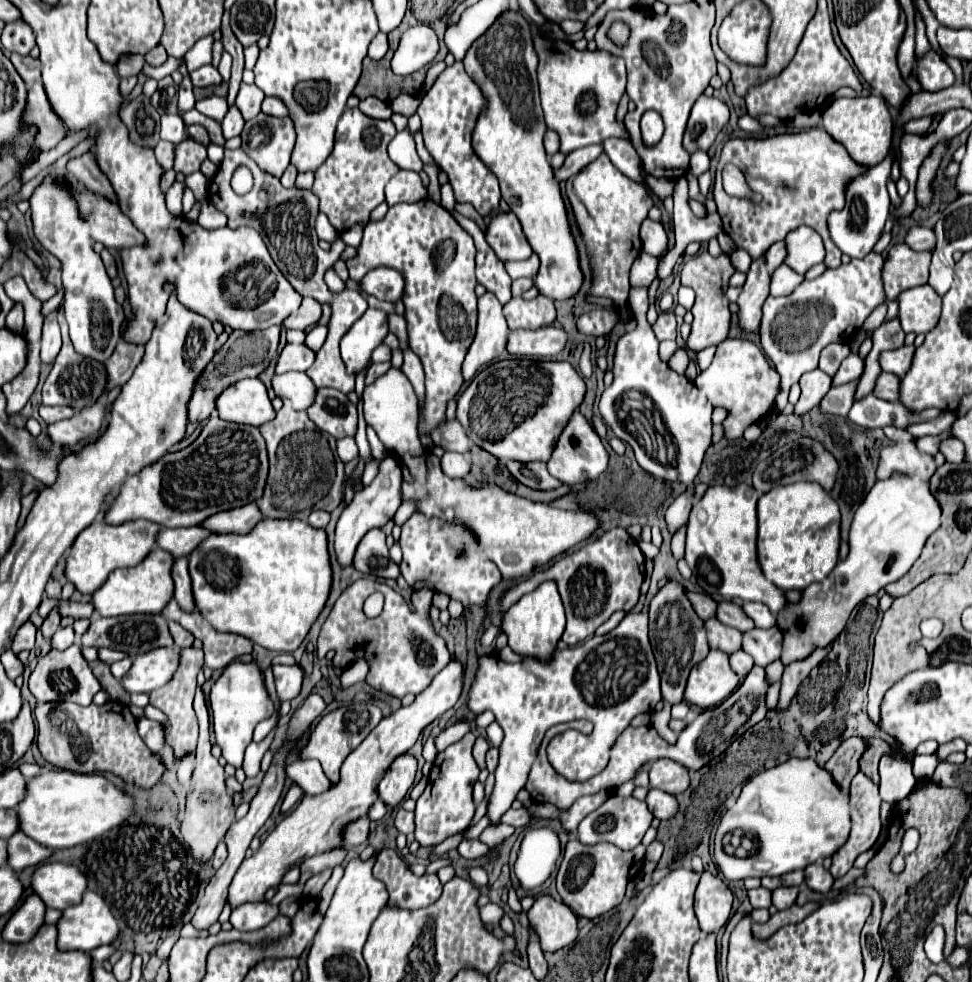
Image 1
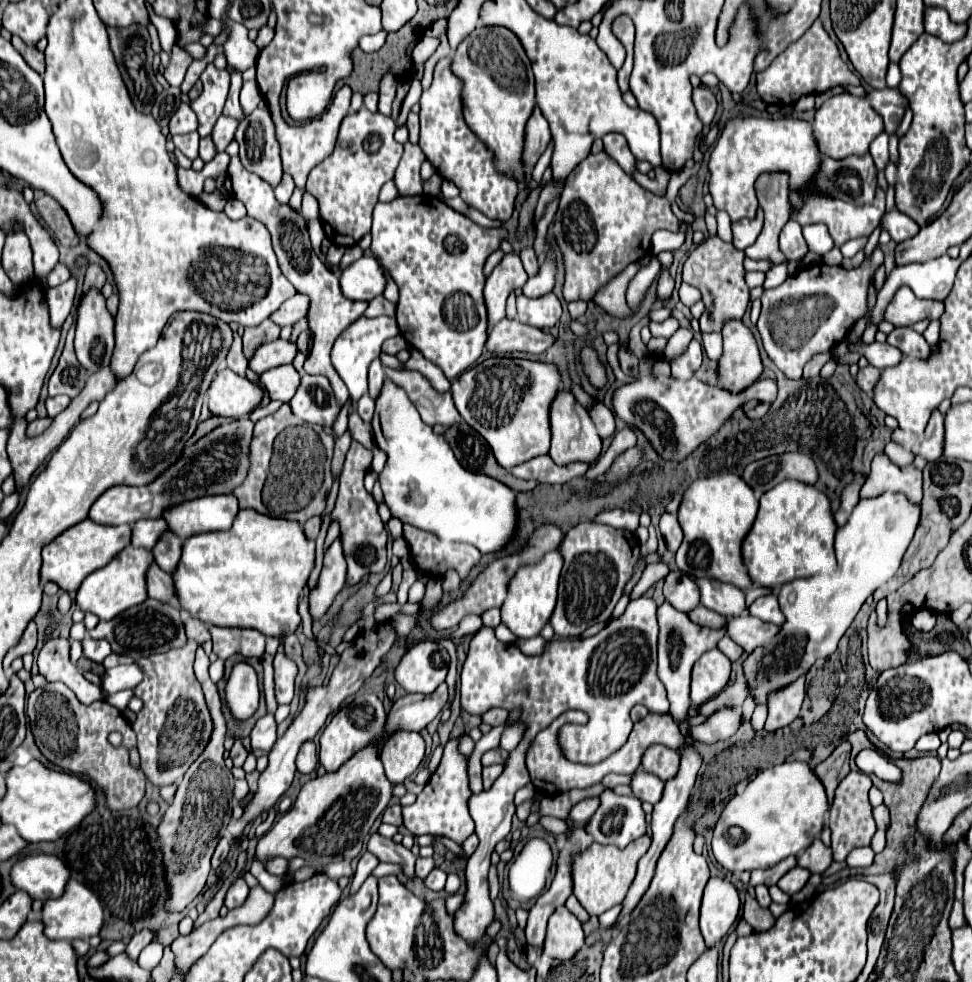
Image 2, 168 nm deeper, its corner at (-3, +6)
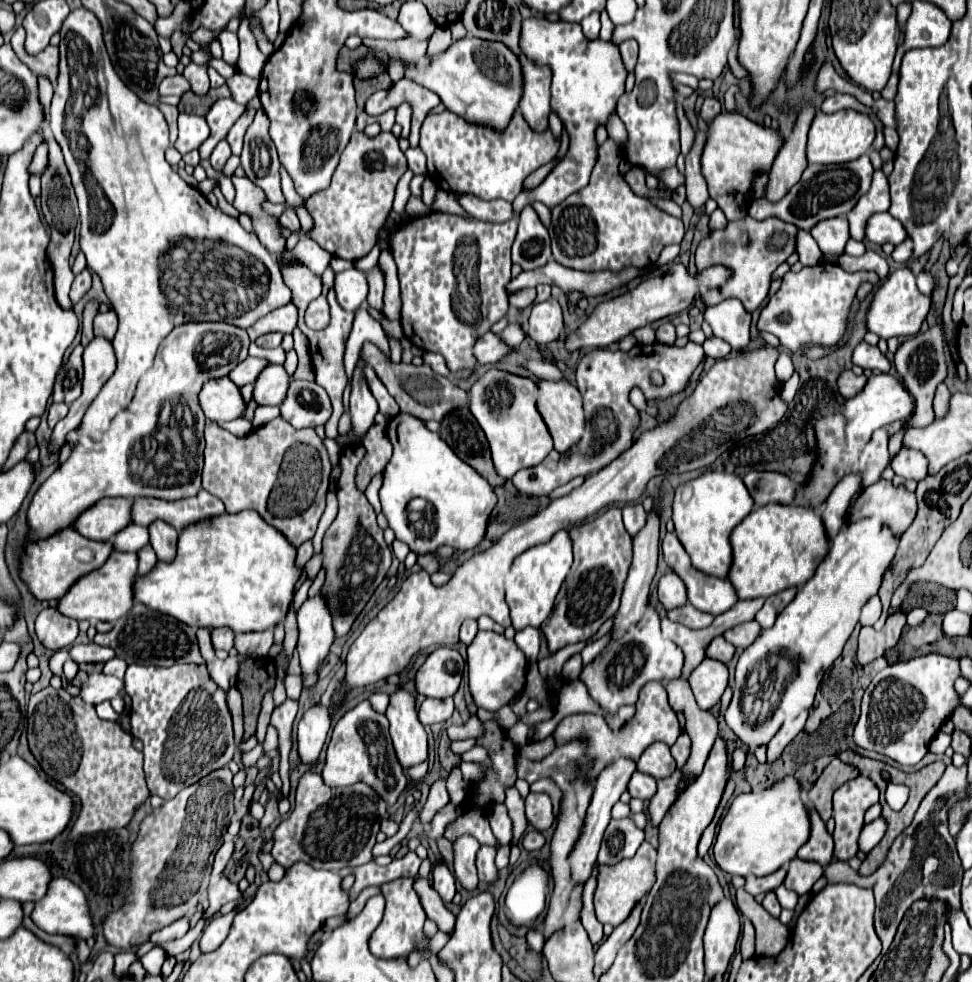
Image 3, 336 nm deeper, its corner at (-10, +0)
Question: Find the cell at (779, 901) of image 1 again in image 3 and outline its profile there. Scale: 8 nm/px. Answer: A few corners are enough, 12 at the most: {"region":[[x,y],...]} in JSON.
{"region":[[796,858],[784,886],[804,896],[822,876],[820,864]]}

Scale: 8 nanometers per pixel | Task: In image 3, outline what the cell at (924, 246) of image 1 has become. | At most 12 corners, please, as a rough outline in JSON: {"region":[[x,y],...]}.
{"region":[[880,212],[868,220],[866,238],[876,244],[902,244],[902,222]]}

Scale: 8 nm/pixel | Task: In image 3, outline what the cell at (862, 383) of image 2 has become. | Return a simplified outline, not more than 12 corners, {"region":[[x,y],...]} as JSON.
{"region":[[852,370],[840,374],[838,388],[846,398],[856,396],[866,386],[866,376]]}

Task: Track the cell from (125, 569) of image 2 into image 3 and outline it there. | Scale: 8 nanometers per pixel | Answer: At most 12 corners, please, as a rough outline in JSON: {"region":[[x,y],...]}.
{"region":[[112,552],[58,602],[74,620],[116,622],[134,604],[136,552]]}

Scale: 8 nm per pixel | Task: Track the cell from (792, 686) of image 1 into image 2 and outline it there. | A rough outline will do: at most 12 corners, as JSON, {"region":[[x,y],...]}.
{"region":[[805,678],[769,696],[767,732],[789,726],[805,698]]}

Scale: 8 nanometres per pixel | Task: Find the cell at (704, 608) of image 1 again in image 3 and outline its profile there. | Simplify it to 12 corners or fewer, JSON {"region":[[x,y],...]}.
{"region":[[674,572],[664,574],[658,598],[666,610],[688,602],[686,584]]}

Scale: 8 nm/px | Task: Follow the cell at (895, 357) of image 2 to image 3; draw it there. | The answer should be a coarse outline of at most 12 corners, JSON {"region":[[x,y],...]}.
{"region":[[860,342],[852,362],[864,370],[890,372],[892,362],[878,350]]}

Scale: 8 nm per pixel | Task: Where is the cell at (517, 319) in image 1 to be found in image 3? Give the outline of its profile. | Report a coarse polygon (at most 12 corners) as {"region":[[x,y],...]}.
{"region":[[558,300],[532,306],[526,332],[534,342],[558,340],[564,322]]}

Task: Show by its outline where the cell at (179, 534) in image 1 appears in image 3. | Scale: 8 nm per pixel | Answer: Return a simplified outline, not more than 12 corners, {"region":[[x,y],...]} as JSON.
{"region":[[128,526],[112,542],[116,550],[138,552],[150,544],[146,526]]}

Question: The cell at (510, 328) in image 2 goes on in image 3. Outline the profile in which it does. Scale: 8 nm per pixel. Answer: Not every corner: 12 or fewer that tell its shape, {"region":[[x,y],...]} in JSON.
{"region":[[488,332],[476,342],[478,364],[496,364],[516,348]]}

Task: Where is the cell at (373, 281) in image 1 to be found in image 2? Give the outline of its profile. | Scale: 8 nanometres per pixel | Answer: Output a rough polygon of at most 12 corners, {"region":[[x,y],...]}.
{"region":[[363,256],[341,270],[345,298],[371,300],[385,274]]}

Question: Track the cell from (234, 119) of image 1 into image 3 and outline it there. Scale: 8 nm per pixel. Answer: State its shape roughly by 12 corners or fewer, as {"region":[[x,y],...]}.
{"region":[[218,142],[210,156],[214,170],[222,170],[230,158],[230,144]]}

